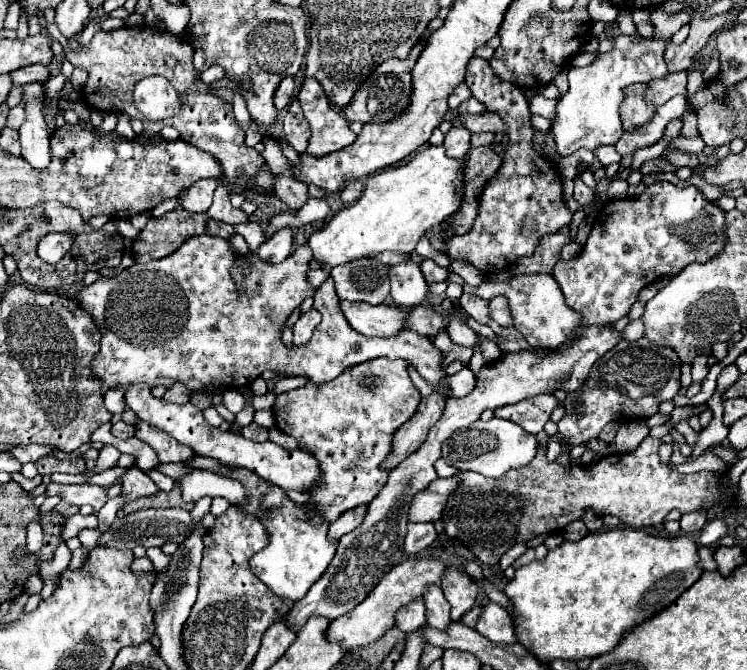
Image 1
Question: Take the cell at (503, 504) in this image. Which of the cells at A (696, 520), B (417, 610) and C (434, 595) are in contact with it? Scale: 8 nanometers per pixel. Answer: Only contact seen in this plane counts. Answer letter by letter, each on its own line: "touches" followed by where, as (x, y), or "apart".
A: touches (692, 511)
B: apart
C: apart

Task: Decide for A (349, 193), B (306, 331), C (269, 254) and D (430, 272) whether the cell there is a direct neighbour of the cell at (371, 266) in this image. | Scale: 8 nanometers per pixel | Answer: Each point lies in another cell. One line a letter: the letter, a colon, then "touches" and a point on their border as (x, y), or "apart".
A: apart
B: apart
C: apart
D: apart

